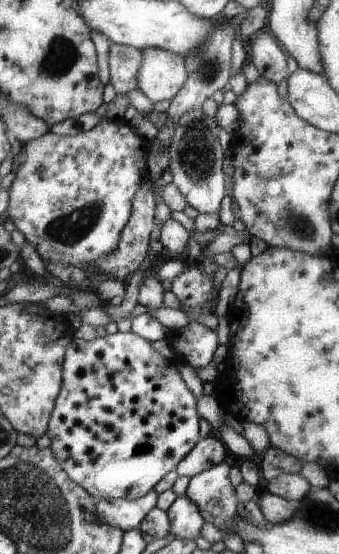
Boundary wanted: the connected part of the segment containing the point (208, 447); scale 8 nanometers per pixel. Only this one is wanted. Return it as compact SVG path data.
M205 436L205 438L201 438L192 452L176 466L177 472L180 476L195 477L196 474L223 462L225 452L227 450L225 450L224 442L215 436Z

